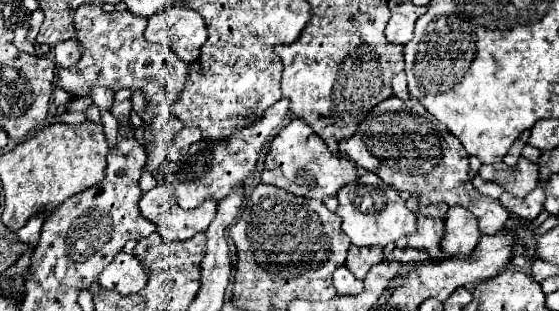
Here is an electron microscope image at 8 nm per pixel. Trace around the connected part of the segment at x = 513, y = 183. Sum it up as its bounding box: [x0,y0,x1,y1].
[479,157,539,197]

